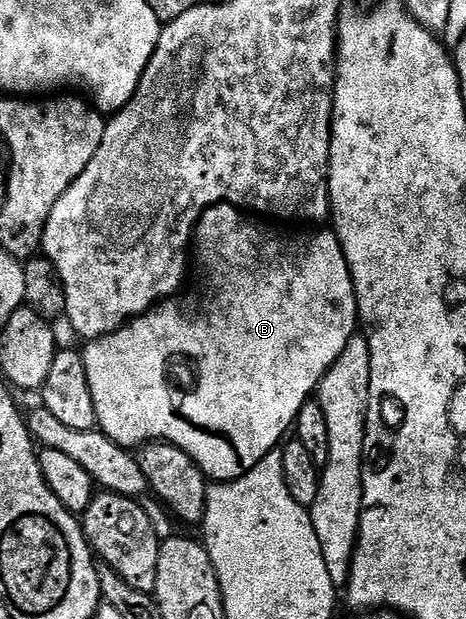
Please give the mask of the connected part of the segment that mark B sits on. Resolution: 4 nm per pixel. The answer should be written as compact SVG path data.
M216 203L215 205L208 207L205 212L201 214L201 220L197 223L197 230L193 232L191 247L191 255L195 260L195 263L197 259L197 279L201 282L201 288L199 288L194 295L182 294L180 297L162 299L161 302L158 303L157 306L151 308L150 311L144 311L141 315L132 316L125 326L118 327L117 330L110 333L110 335L101 335L97 339L88 340L88 342L84 344L83 354L85 357L85 364L87 365L87 381L91 385L91 397L95 401L97 427L105 432L108 439L113 439L117 444L126 449L137 449L142 445L148 445L154 441L174 443L179 449L186 451L192 459L201 466L201 470L205 472L210 480L224 481L243 477L245 473L253 469L255 465L258 465L259 461L263 461L269 453L277 449L282 440L290 434L291 428L296 424L297 418L299 417L299 409L303 409L303 405L314 398L317 387L321 383L321 379L331 369L331 365L335 365L335 361L339 361L339 353L343 353L343 349L347 349L347 341L351 341L351 337L358 330L357 294L353 288L351 269L347 265L347 257L343 253L343 245L341 244L336 231L332 229L326 229L326 231L317 231L321 229L305 229L309 231L276 231L271 224L264 223L264 221L269 222L264 218L258 217L256 214L250 213L248 210L238 207L235 203Z

